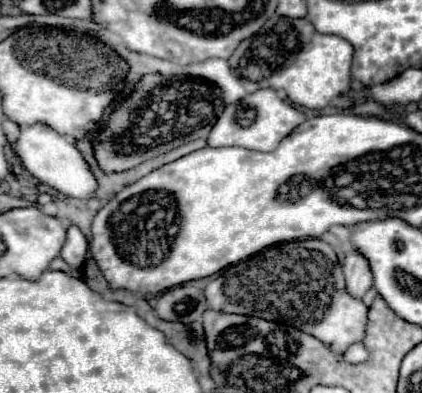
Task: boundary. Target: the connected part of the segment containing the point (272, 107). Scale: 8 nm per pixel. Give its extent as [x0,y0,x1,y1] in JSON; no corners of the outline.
[208,89,304,151]

